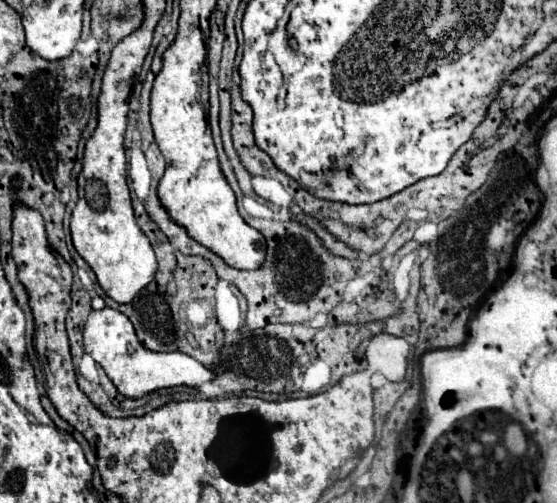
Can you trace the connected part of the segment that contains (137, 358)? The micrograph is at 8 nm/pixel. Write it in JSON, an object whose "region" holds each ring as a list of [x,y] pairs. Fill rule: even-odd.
{"region":[[[104,307],[100,311],[90,313],[84,325],[84,351],[90,353],[96,363],[102,365],[102,369],[112,379],[116,389],[124,397],[132,397],[132,399],[162,387],[174,387],[174,385],[200,387],[202,383],[212,381],[216,377],[194,357],[188,357],[184,353],[156,353],[146,349],[140,343],[130,319],[112,307]]]}

